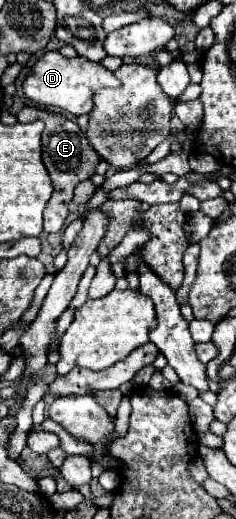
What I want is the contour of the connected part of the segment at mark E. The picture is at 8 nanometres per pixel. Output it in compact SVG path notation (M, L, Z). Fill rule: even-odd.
M26 107L24 111L20 111L20 121L32 121L32 119L42 119L46 123L44 131L42 131L42 159L44 159L44 165L52 177L52 183L54 183L54 193L44 209L44 231L46 233L58 233L64 223L66 223L66 217L68 217L68 203L72 201L72 193L74 193L74 187L80 183L80 181L86 181L94 175L94 169L96 165L100 163L100 157L98 153L90 147L86 135L82 133L82 129L78 127L78 123L74 123L72 119L66 119L64 115L60 113L46 113L42 109L36 109L36 107Z

